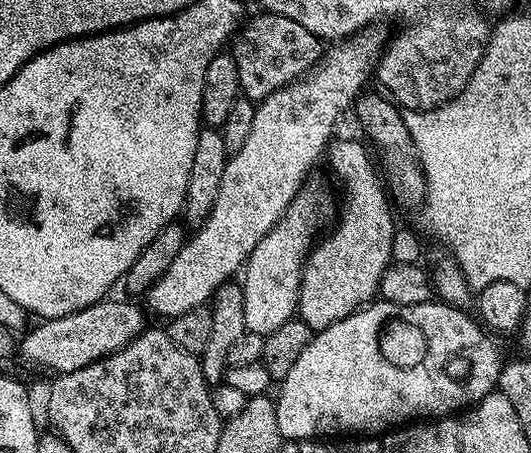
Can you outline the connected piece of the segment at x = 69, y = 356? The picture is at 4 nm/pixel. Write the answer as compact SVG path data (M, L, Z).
M107 298L99 300L84 310L60 318L39 321L36 328L31 327L18 344L19 357L32 365L48 368L51 372L61 374L80 370L92 362L102 360L113 353L119 352L145 331L145 311L132 302Z

